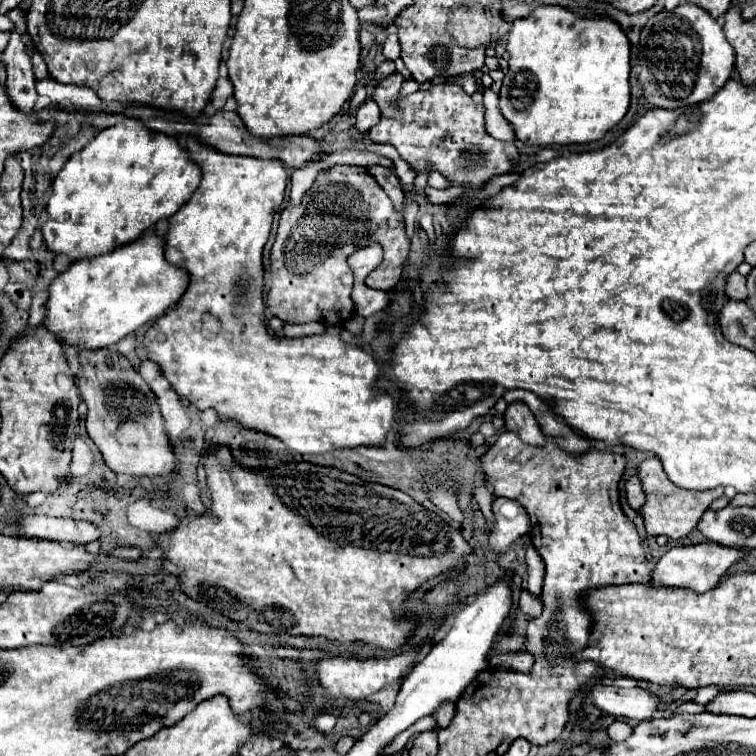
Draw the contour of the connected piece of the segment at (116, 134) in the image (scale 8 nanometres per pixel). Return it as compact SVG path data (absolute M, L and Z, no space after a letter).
M123 117L113 127L99 131L81 151L73 153L63 169L55 175L53 195L47 203L47 223L41 225L45 247L55 255L63 253L73 261L105 255L139 239L159 219L177 213L177 209L195 193L199 181L199 167L189 161L187 151L179 147L175 137L153 133L145 129L141 121Z

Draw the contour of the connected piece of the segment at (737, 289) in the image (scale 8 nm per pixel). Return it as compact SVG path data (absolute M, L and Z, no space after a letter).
M737 271L733 275L729 275L729 281L727 281L727 295L729 299L733 301L745 301L747 299L747 289L745 289L745 277L739 275Z

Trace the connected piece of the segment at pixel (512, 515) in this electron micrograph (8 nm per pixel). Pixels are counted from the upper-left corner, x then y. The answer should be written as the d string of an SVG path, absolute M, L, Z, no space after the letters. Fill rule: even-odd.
M505 497L495 499L493 511L497 523L489 535L489 543L493 551L505 553L513 541L529 531L529 515L517 501Z

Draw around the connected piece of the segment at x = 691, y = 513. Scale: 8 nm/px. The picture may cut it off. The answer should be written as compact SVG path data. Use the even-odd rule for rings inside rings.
M657 457L643 461L637 469L637 477L639 477L643 493L645 493L645 505L639 509L639 513L643 515L647 535L653 535L653 537L659 537L659 535L665 535L669 539L687 537L691 533L691 529L697 525L699 517L707 511L707 507L723 495L723 487L717 487L713 491L683 491L683 489L679 489L677 485L673 485L667 479L667 475L661 467L661 461Z

